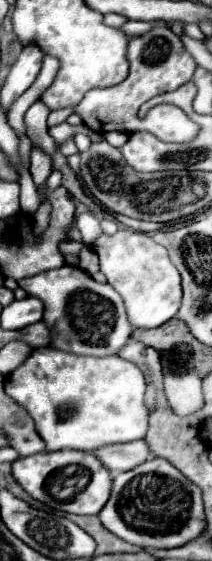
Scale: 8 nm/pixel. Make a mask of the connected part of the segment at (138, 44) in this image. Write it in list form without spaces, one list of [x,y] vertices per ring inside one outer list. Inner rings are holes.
[[[156,26],[148,30],[142,36],[134,36],[128,40],[128,64],[130,72],[128,78],[116,86],[110,88],[96,88],[90,90],[80,104],[74,106],[74,114],[82,118],[82,122],[94,130],[94,132],[138,132],[142,130],[140,120],[138,120],[138,108],[164,92],[176,90],[184,82],[188,82],[194,74],[196,62],[190,56],[190,52],[184,48],[182,40],[168,28],[168,26]]]

